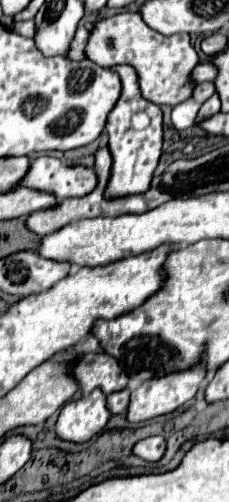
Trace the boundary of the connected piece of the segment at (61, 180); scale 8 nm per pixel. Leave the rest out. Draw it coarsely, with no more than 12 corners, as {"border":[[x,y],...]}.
{"border":[[41,156],[23,186],[51,190],[59,200],[85,196],[97,186],[87,166],[65,166]]}

